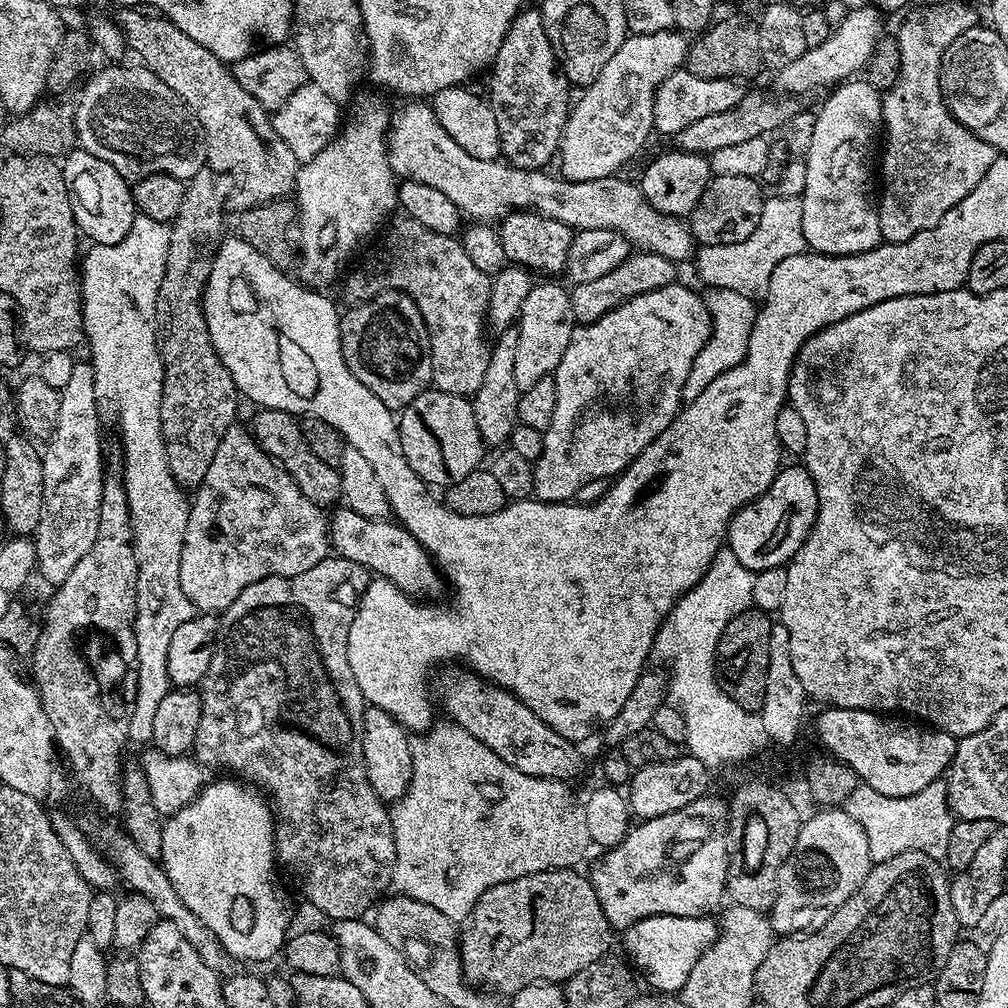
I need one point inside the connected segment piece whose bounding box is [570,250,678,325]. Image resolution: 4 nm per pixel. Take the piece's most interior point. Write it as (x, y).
(642, 271)

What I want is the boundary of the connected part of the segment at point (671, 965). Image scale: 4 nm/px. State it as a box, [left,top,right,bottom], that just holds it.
[622,915,718,994]

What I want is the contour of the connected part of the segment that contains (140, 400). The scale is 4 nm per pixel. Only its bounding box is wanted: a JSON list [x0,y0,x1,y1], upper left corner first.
[82,214,195,744]

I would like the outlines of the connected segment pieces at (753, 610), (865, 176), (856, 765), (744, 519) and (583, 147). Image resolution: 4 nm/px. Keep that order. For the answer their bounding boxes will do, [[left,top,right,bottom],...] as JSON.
[[716,606,773,713],[800,78,882,256],[816,706,957,798],[727,467,818,573],[558,30,689,182]]

